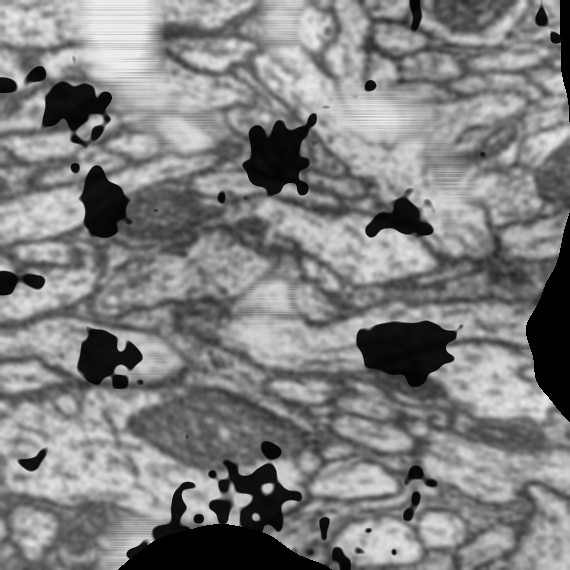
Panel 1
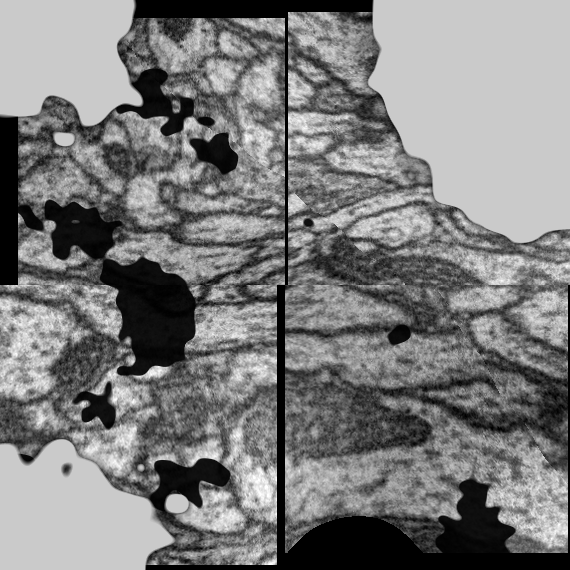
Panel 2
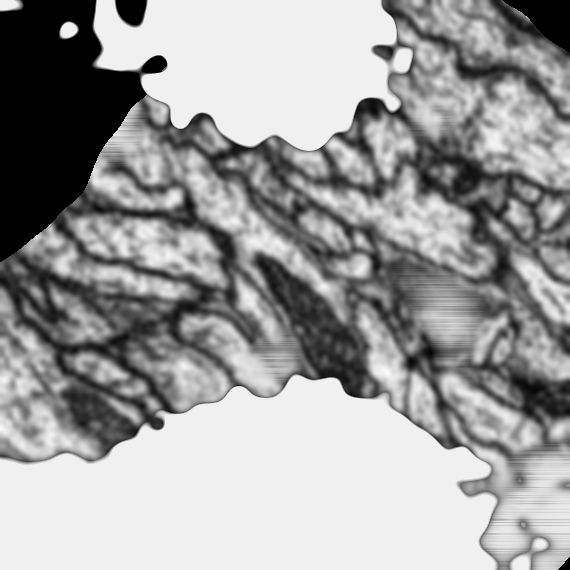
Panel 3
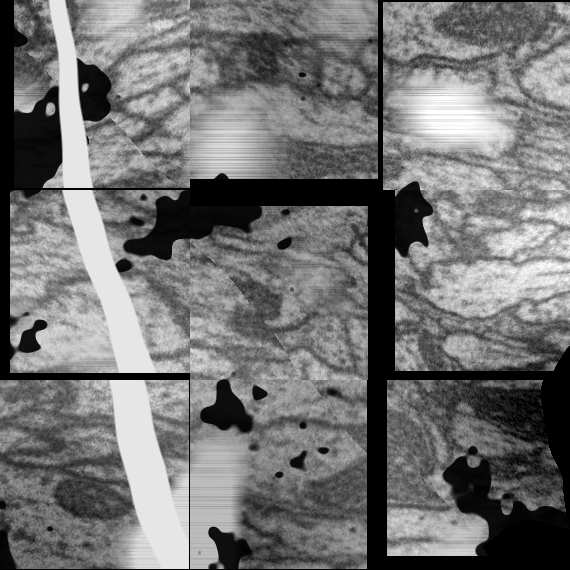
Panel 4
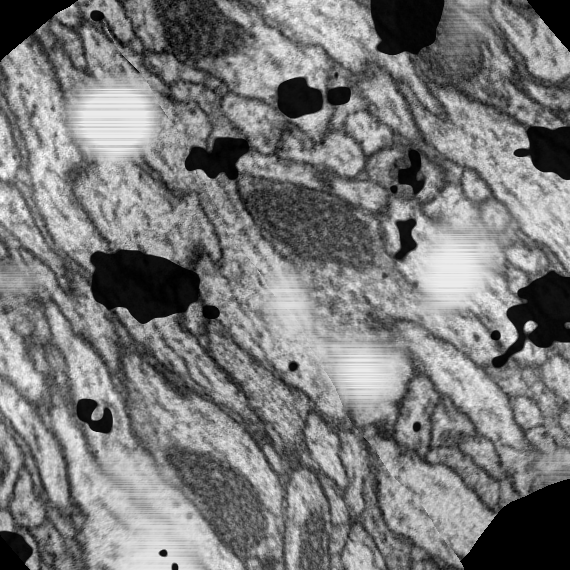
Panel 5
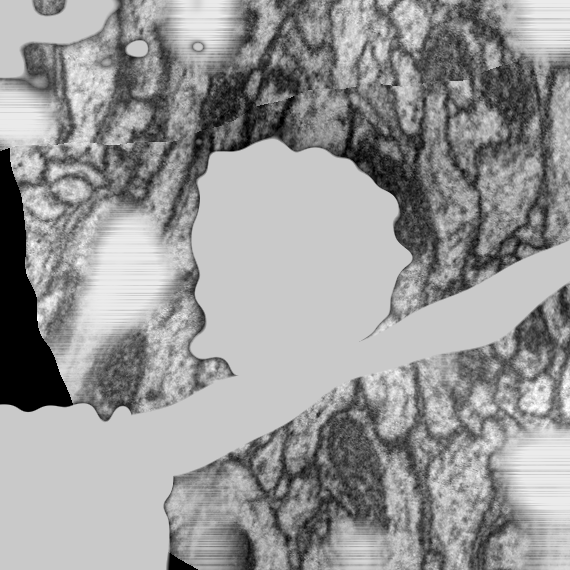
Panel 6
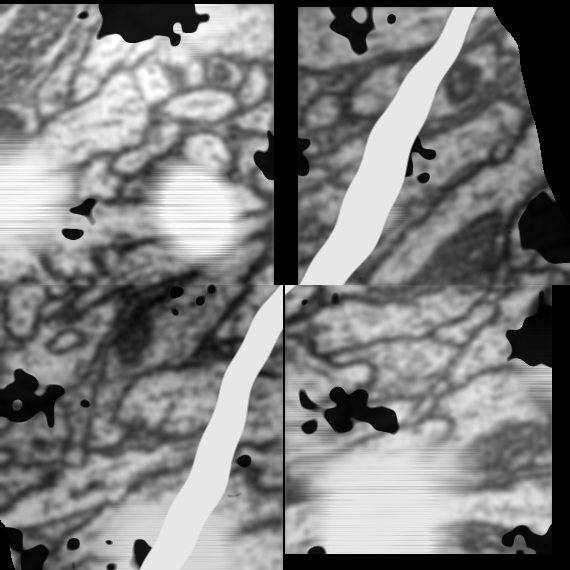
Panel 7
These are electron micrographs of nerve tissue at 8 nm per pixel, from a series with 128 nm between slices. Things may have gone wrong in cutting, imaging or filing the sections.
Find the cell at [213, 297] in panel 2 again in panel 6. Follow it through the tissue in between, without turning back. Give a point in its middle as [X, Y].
[266, 463]

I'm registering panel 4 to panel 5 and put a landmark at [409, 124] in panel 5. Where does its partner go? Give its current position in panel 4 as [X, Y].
[225, 32]

